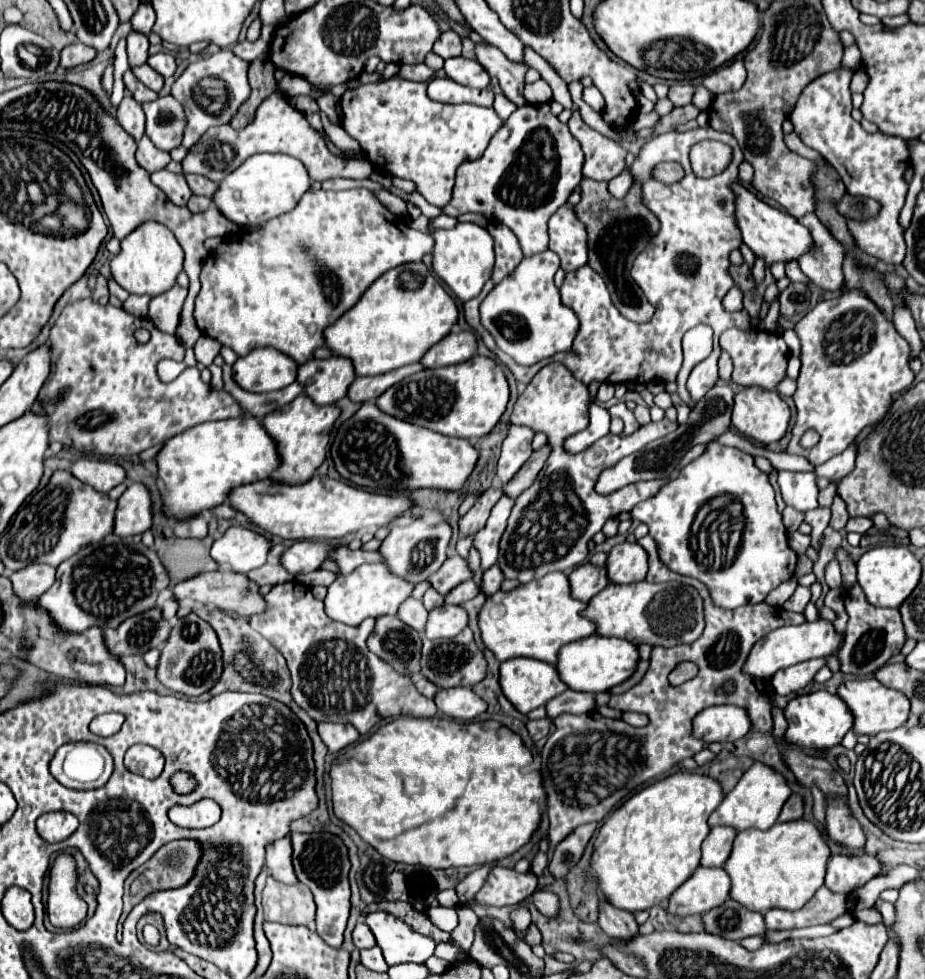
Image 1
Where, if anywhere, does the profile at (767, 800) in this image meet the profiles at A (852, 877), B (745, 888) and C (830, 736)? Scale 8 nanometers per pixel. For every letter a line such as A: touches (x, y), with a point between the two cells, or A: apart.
A: apart
B: touches (757, 828)
C: apart

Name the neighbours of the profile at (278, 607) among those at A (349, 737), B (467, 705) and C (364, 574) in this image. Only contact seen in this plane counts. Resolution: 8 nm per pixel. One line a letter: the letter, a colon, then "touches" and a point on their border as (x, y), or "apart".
A: touches (344, 722)
B: touches (435, 705)
C: touches (341, 621)

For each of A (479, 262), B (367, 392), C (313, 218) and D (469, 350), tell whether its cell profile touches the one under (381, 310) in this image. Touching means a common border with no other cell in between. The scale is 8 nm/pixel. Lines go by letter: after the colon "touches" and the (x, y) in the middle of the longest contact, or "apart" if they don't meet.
A: touches (443, 285)
B: touches (387, 372)
C: touches (363, 293)
D: touches (435, 343)

